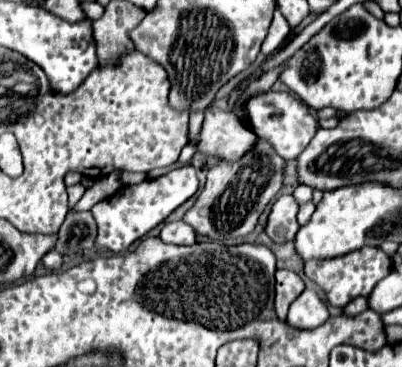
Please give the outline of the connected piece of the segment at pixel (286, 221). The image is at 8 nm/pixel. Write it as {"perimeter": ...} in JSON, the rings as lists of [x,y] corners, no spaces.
{"perimeter":[[[280,195],[274,201],[272,213],[268,217],[268,225],[266,225],[268,237],[276,243],[292,241],[298,227],[300,227],[296,221],[296,213],[298,213],[296,199],[292,195]]]}

